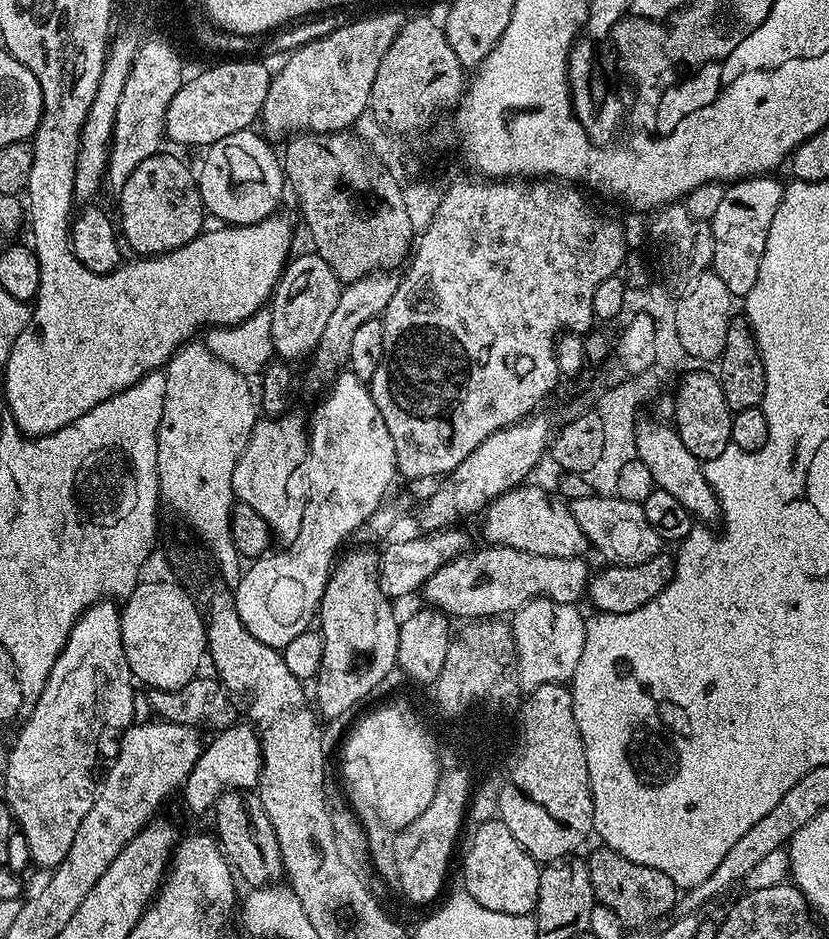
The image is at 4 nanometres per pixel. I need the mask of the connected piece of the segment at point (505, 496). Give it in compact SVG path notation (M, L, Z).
M521 486L503 492L483 509L484 536L489 545L504 545L530 554L552 555L554 558L567 556L583 557L590 545L582 526L574 518L571 507L560 500L555 500L548 492L540 488Z

